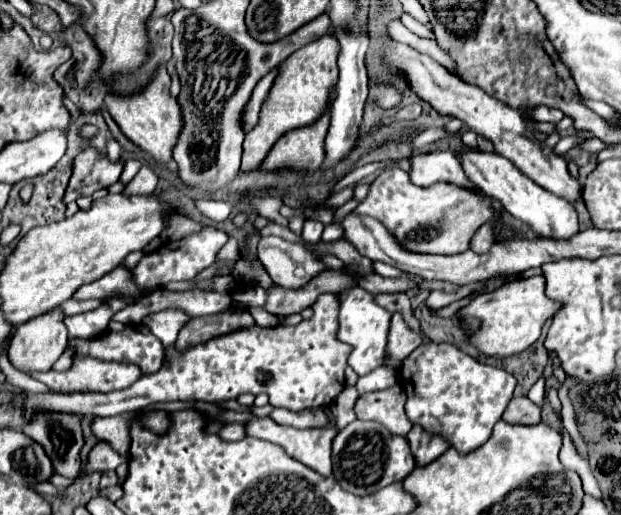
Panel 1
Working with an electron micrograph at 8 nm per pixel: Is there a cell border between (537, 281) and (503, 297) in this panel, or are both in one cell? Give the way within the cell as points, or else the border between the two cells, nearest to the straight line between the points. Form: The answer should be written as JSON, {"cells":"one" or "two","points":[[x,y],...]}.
{"cells":"one","points":[[518,288]]}

